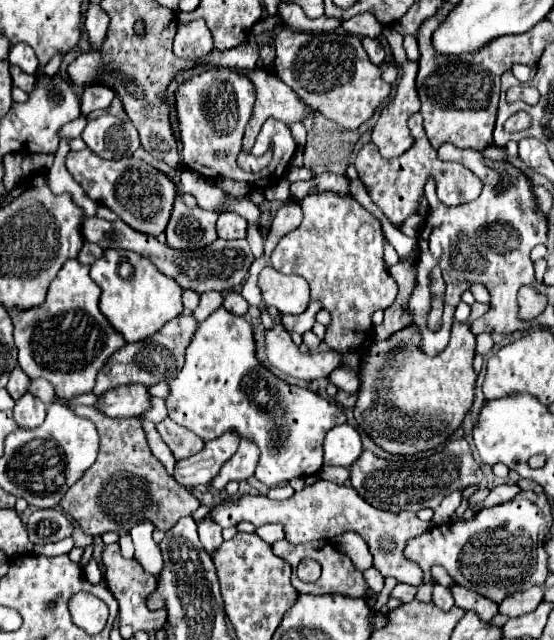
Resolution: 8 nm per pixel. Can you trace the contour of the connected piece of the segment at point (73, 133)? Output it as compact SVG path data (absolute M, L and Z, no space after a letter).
M79 116L75 122L69 122L69 126L65 126L61 130L61 136L69 136L69 138L77 138L81 136L83 128L87 126L87 116Z

